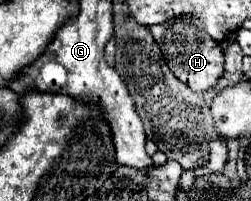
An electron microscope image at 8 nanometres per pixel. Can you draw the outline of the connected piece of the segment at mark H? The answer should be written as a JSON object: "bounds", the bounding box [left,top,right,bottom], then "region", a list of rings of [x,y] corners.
{"bounds":[149,20,225,92],"region":[[[167,20],[163,24],[155,24],[149,28],[155,42],[161,48],[161,54],[169,66],[169,70],[183,82],[187,84],[193,92],[205,92],[217,84],[217,80],[223,76],[223,64],[225,64],[225,54],[219,42],[215,42],[205,30],[199,20],[189,22],[189,20]]]}

